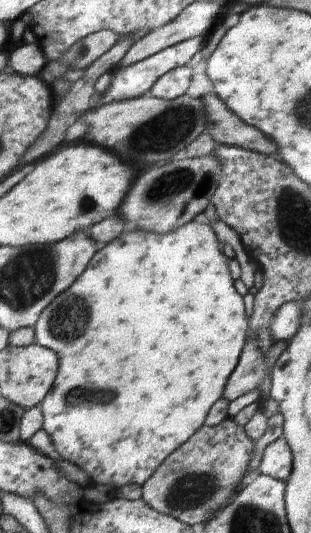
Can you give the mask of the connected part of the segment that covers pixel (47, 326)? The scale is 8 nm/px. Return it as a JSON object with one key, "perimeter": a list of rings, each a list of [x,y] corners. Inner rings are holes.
{"perimeter":[[[195,219],[173,232],[163,234],[136,229],[130,233],[123,233],[98,249],[82,275],[44,308],[34,326],[34,343],[56,352],[59,368],[51,392],[48,392],[39,405],[43,415],[43,428],[52,438],[59,457],[76,464],[77,468],[82,466],[82,472],[90,478],[92,484],[116,489],[130,484],[142,487],[156,468],[204,425],[209,410],[223,397],[223,391],[239,364],[249,336],[249,318],[245,303],[243,297],[235,290],[235,281],[228,271],[227,260],[230,256],[233,257],[233,254],[219,243],[212,227],[200,224]]]}

